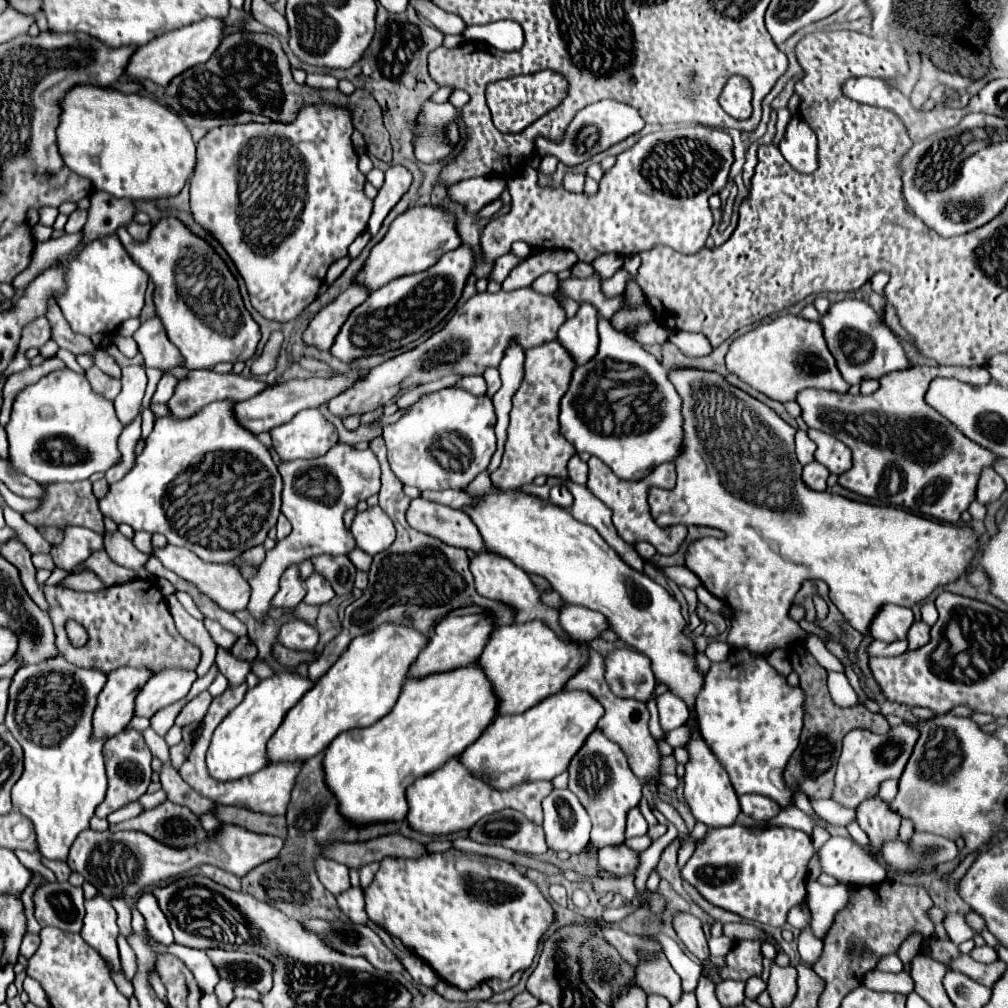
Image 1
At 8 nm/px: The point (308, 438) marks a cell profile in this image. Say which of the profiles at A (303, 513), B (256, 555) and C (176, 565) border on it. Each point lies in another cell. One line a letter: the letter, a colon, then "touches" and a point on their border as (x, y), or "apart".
A: touches (311, 456)
B: apart
C: apart

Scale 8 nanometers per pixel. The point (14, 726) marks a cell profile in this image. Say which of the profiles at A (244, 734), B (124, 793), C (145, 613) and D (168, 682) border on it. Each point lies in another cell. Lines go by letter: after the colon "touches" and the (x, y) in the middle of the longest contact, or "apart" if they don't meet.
A: apart
B: touches (106, 777)
C: touches (82, 667)
D: apart

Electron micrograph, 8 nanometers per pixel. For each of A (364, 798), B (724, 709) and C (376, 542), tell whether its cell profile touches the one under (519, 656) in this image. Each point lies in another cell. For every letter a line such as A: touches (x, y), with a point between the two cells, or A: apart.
A: touches (490, 684)
B: apart
C: apart

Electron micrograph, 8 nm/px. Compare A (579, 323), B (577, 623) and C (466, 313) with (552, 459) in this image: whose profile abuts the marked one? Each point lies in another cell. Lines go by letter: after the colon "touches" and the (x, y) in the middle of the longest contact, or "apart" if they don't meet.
A: touches (567, 351)
B: apart
C: touches (540, 345)

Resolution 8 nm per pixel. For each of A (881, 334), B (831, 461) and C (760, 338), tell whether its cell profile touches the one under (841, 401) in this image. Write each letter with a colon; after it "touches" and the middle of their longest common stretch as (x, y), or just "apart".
A: touches (895, 370)
B: touches (842, 442)
C: touches (821, 389)

